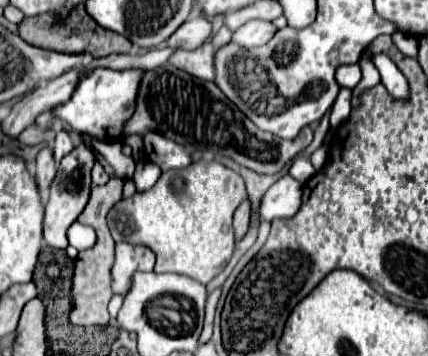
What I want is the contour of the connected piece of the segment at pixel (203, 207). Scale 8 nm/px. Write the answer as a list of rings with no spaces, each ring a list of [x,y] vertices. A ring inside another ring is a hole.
[[[212,160],[162,172],[158,182],[132,198],[122,198],[108,212],[108,228],[116,242],[144,244],[156,254],[156,272],[184,274],[208,284],[234,252],[232,214],[248,198],[244,180]]]

